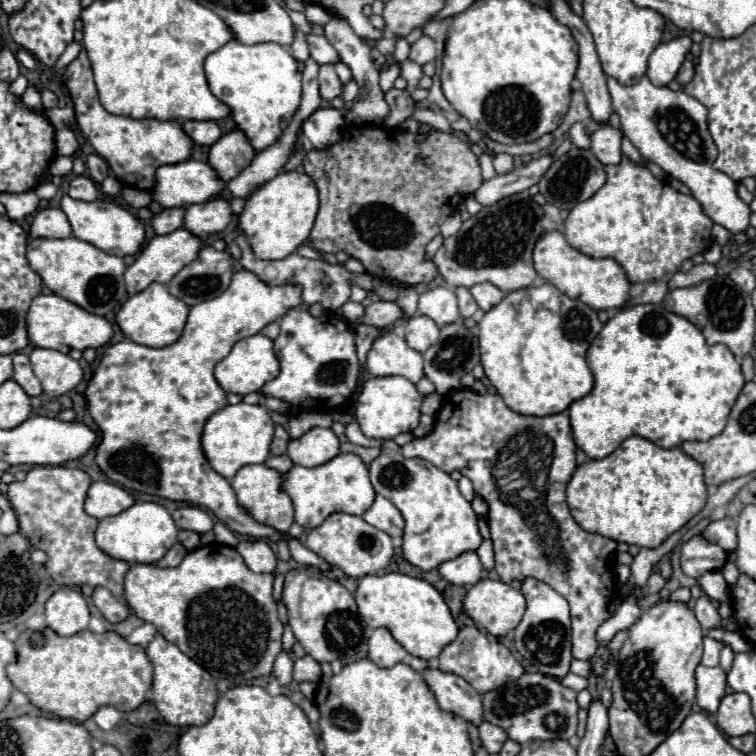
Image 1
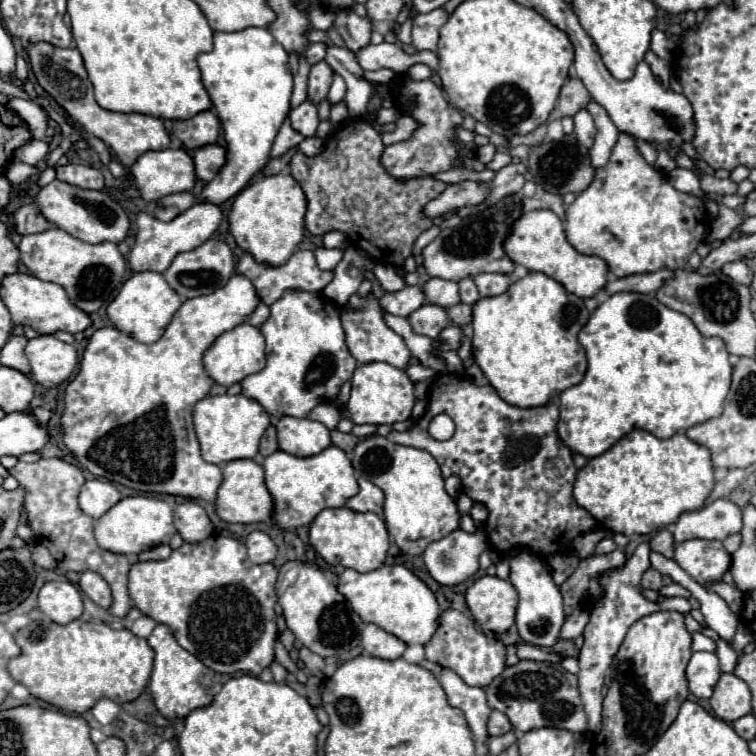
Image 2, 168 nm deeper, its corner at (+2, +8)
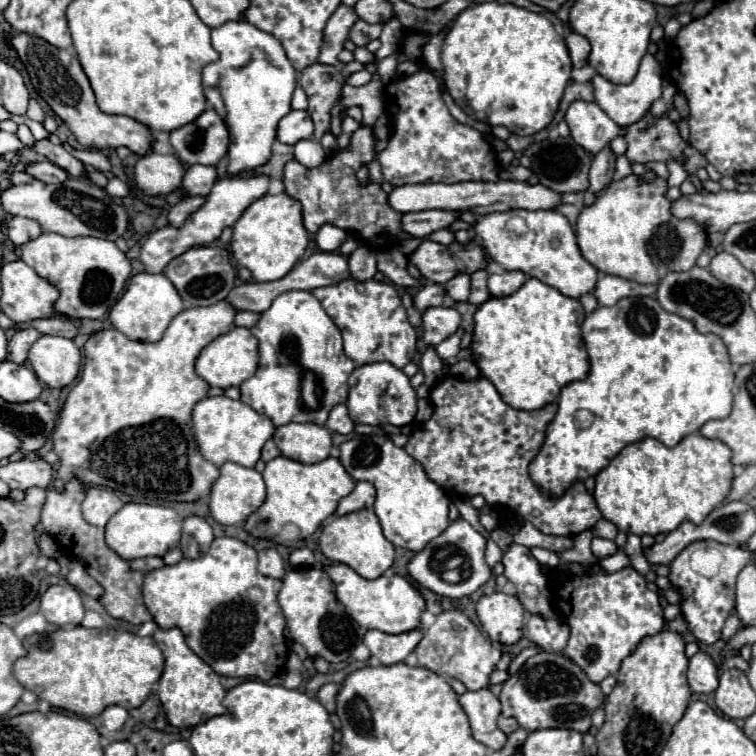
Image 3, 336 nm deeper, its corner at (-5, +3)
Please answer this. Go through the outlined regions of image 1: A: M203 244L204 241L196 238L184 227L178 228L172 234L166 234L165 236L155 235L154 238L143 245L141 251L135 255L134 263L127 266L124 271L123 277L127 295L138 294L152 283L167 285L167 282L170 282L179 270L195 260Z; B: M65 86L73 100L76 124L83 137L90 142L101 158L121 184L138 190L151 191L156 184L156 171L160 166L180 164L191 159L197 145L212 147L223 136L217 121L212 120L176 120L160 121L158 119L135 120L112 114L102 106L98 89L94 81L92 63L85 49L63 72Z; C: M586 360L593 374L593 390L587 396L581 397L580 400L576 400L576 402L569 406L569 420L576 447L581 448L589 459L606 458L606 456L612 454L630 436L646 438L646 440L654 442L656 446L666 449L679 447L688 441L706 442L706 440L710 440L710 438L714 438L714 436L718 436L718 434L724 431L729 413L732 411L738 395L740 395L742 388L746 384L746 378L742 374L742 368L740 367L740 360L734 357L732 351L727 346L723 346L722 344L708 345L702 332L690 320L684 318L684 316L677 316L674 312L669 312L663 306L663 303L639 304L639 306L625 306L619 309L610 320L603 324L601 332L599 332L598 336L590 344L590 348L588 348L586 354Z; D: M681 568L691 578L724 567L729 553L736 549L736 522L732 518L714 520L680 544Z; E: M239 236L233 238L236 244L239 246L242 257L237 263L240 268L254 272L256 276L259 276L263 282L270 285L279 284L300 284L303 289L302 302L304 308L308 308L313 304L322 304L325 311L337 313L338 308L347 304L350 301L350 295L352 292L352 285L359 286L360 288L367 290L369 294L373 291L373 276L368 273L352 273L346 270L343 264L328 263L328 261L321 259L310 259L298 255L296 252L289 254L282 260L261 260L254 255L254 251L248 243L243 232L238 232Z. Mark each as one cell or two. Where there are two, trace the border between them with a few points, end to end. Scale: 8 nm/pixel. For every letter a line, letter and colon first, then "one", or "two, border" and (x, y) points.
A: one
B: two, border (181, 122), (180, 126), (183, 131), (196, 145)
C: one
D: two, border (702, 532), (709, 540), (717, 543), (728, 553)
E: one

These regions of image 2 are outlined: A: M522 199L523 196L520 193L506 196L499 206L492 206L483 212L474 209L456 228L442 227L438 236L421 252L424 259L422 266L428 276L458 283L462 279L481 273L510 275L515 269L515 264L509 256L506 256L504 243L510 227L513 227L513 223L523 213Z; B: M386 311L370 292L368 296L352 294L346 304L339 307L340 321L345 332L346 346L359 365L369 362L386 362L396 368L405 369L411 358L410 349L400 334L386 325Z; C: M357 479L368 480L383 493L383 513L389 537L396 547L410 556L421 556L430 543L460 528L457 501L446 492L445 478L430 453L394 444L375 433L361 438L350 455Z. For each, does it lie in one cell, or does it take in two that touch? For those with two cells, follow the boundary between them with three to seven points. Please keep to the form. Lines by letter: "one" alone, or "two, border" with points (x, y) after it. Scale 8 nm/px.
A: one
B: one
C: one

